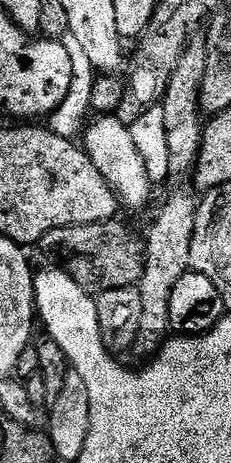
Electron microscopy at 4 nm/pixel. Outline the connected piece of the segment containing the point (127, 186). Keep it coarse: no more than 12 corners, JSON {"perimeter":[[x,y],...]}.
{"perimeter":[[96,115],[84,152],[125,210],[154,190],[129,126]]}

